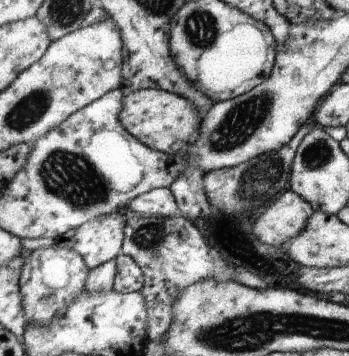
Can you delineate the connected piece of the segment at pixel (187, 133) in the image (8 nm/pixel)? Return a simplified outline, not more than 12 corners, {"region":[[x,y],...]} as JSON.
{"region":[[143,89],[119,116],[133,136],[173,157],[202,123],[181,94]]}

